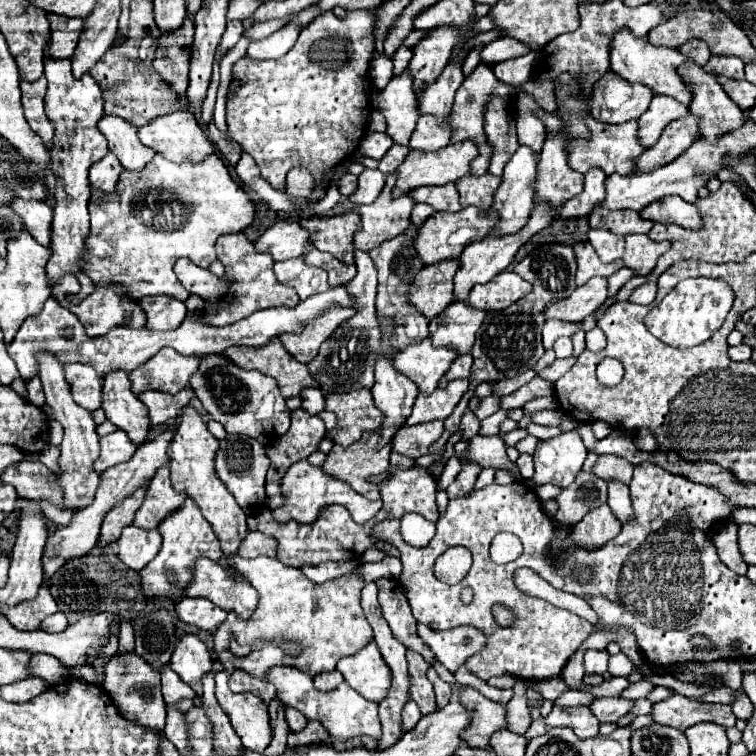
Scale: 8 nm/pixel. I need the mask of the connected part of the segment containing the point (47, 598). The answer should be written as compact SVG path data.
M46 587L38 591L38 597L34 601L26 601L24 605L18 605L14 609L4 609L8 621L22 631L36 631L40 623L56 611L58 611L56 601Z

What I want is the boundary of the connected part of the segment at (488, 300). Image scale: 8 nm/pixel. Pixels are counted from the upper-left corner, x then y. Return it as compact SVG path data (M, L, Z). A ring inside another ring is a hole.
M502 271L484 285L474 285L468 297L468 305L480 311L502 311L528 295L532 285L518 277L514 271Z

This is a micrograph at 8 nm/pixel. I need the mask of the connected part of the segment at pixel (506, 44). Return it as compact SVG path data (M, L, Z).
M499 37L496 41L488 43L484 47L484 51L480 53L482 55L482 61L488 63L488 65L496 65L509 59L516 59L520 55L526 55L530 49L526 49L526 45L522 45L520 41L514 39L514 37Z

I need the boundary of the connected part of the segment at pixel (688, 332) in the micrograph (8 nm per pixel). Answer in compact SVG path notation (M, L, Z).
M702 277L684 279L644 317L644 325L654 337L664 341L666 345L678 349L694 347L698 343L708 341L708 337L712 337L712 333L720 329L722 321L730 311L732 301L734 301L734 293L724 281L702 279Z

